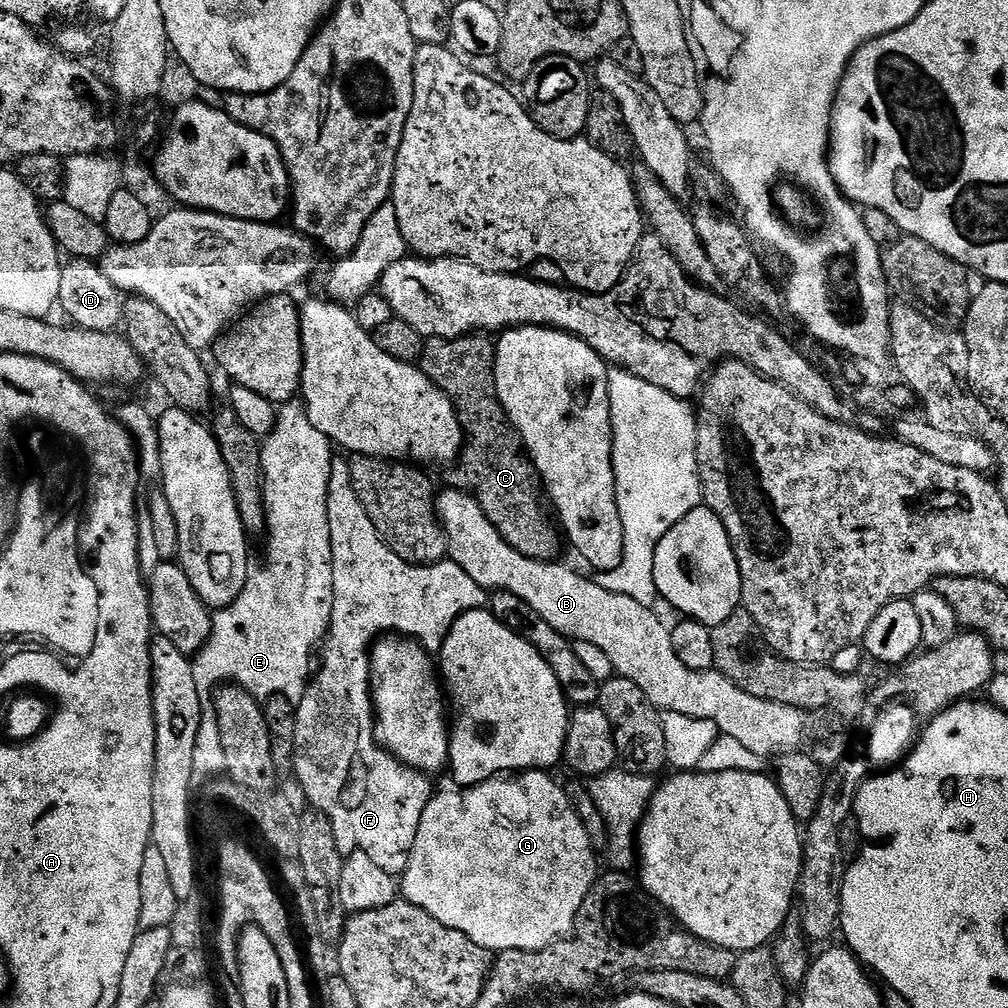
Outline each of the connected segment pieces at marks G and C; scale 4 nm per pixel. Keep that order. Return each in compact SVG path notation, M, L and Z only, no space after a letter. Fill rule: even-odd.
M525 770L519 774L509 775L507 778L493 778L476 784L472 788L460 788L455 791L437 791L426 806L426 810L422 810L422 822L418 822L418 838L414 838L408 865L402 874L403 899L426 910L426 914L430 914L430 918L438 918L438 922L442 922L442 926L450 926L450 930L464 932L466 938L470 938L470 942L478 942L478 946L482 946L493 954L499 954L506 950L537 952L550 946L555 940L569 935L582 902L586 902L586 894L590 894L590 890L596 885L598 879L596 856L598 856L598 852L592 847L590 834L586 834L586 826L582 826L582 818L578 818L570 798L564 792L564 784L561 781L556 781L547 771Z
M488 334L459 336L457 340L425 339L424 352L418 361L419 368L437 384L452 400L456 411L460 413L460 425L464 431L464 451L460 453L458 463L451 469L448 484L460 492L468 492L482 506L486 518L494 522L498 534L518 550L518 554L526 554L526 558L555 561L560 552L562 536L550 515L549 509L540 505L542 500L542 484L536 470L524 450L524 443L516 428L508 420L508 411L502 406L496 389L496 346L493 337Z

